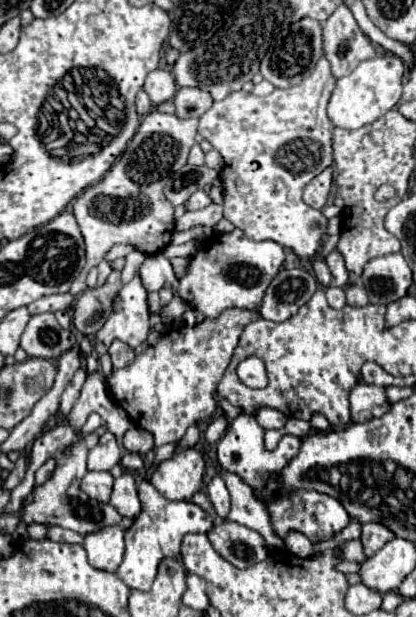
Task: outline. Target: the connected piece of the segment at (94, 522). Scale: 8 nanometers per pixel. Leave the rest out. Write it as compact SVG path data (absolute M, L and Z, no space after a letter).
M99 427L97 431L85 435L79 443L71 445L65 453L61 453L61 457L57 461L57 469L55 469L51 481L37 487L33 491L31 503L27 503L23 507L23 513L21 513L23 523L37 521L37 523L47 523L47 525L59 525L59 527L65 527L65 529L73 529L73 531L77 531L81 535L97 533L97 531L101 531L105 527L121 523L123 517L119 515L119 511L113 505L93 501L79 489L79 481L87 473L87 451L99 441L99 437L105 431L107 431L106 427Z

